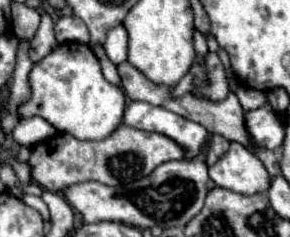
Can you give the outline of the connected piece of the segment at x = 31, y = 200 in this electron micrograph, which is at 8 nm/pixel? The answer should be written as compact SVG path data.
M24 195L22 201L24 201L28 207L40 211L40 215L42 215L44 219L50 219L50 215L48 215L48 207L46 207L46 203L44 203L40 197L36 197L36 195Z

